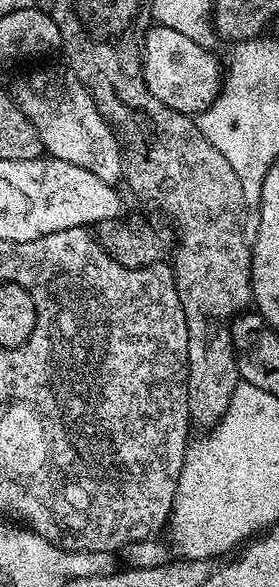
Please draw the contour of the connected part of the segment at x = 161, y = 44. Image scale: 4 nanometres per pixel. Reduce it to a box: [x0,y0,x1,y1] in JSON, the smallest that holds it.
[142,24,223,115]

